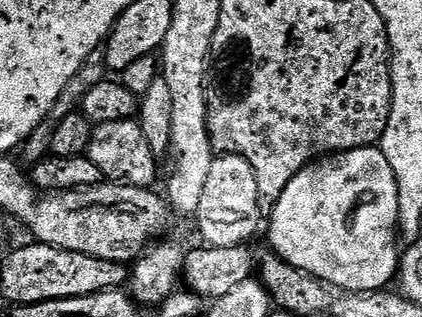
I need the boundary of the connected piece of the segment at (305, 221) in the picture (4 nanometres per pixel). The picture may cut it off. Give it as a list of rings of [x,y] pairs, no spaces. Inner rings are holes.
[[[367,147],[364,149],[347,149],[345,153],[336,153],[326,155],[317,163],[311,163],[305,169],[301,169],[298,174],[290,180],[282,191],[282,196],[277,198],[274,209],[274,226],[270,229],[270,237],[274,240],[277,256],[283,261],[289,261],[291,265],[295,265],[297,269],[304,273],[309,273],[325,281],[331,286],[351,291],[353,293],[367,293],[368,291],[376,291],[377,289],[385,290],[386,285],[395,280],[399,275],[400,266],[400,218],[402,217],[402,191],[398,185],[397,171],[391,161],[391,154],[382,150],[382,147]]]

